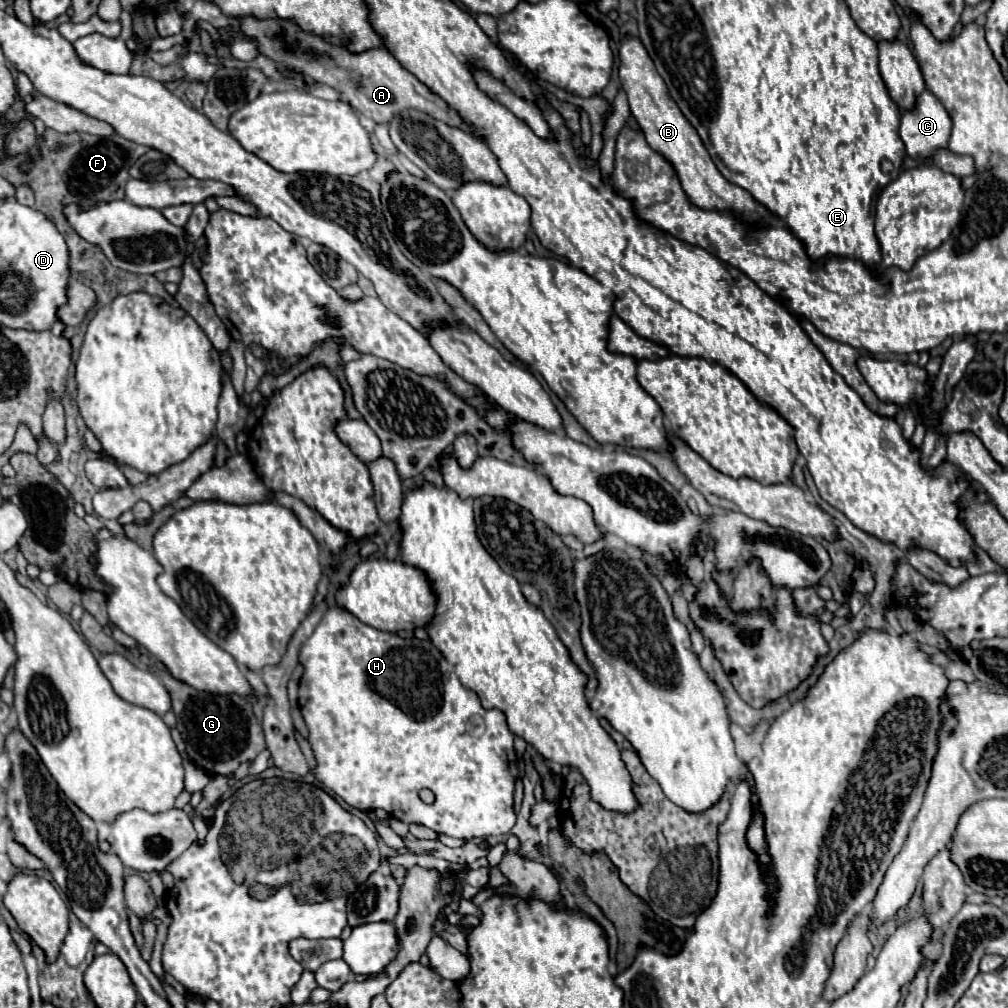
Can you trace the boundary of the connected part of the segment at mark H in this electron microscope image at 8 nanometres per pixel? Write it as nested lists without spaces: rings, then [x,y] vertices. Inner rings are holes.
[[[335,605],[329,607],[321,623],[315,627],[313,635],[303,643],[299,661],[305,667],[305,673],[299,683],[299,709],[303,711],[303,719],[309,729],[309,745],[313,749],[313,755],[317,759],[317,767],[311,771],[327,789],[331,789],[337,797],[341,797],[347,805],[371,811],[371,809],[385,809],[389,815],[393,815],[399,821],[405,823],[419,823],[425,825],[437,833],[459,837],[459,839],[473,839],[473,837],[489,837],[489,835],[503,835],[509,833],[515,825],[515,813],[513,813],[513,789],[517,779],[517,763],[513,753],[513,733],[507,727],[505,715],[497,709],[485,711],[479,703],[479,697],[475,691],[469,691],[459,681],[455,669],[451,663],[445,661],[441,651],[433,647],[431,641],[421,639],[401,639],[395,633],[385,633],[379,629],[373,629],[365,623],[361,623],[353,613],[345,611],[343,607]],[[421,789],[431,789],[435,793],[435,803],[425,805],[419,799]]]

